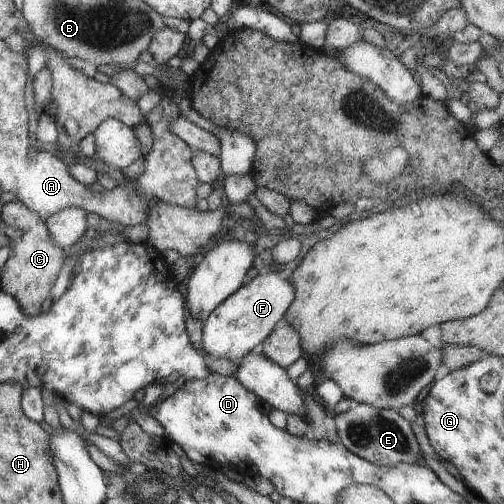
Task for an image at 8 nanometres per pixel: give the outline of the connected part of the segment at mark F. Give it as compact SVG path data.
M280 268L277 272L259 274L249 284L242 285L234 294L231 294L214 312L203 321L203 352L217 359L238 361L260 344L275 328L283 322L283 316L290 303L296 298L293 282L280 277Z

